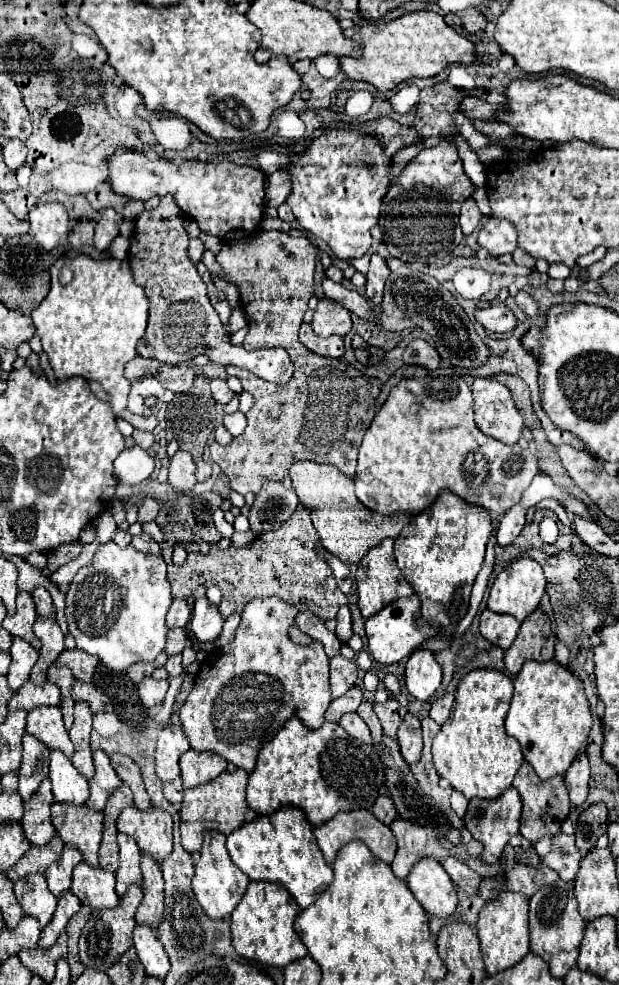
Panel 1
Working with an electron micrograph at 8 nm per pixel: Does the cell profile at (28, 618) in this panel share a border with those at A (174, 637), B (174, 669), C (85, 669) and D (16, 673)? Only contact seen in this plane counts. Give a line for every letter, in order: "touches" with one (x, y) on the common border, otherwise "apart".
A: apart
B: apart
C: apart
D: touches (27, 642)

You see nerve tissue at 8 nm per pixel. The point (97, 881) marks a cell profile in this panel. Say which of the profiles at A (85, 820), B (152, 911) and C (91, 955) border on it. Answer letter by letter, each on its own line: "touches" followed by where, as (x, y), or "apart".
A: touches (89, 865)
B: apart
C: touches (108, 908)

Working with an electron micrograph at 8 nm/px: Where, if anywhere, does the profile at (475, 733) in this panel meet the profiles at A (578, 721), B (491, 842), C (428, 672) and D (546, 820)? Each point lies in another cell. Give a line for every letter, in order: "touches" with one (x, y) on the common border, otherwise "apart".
A: touches (504, 724)
B: touches (492, 798)
C: apart
D: touches (516, 772)

